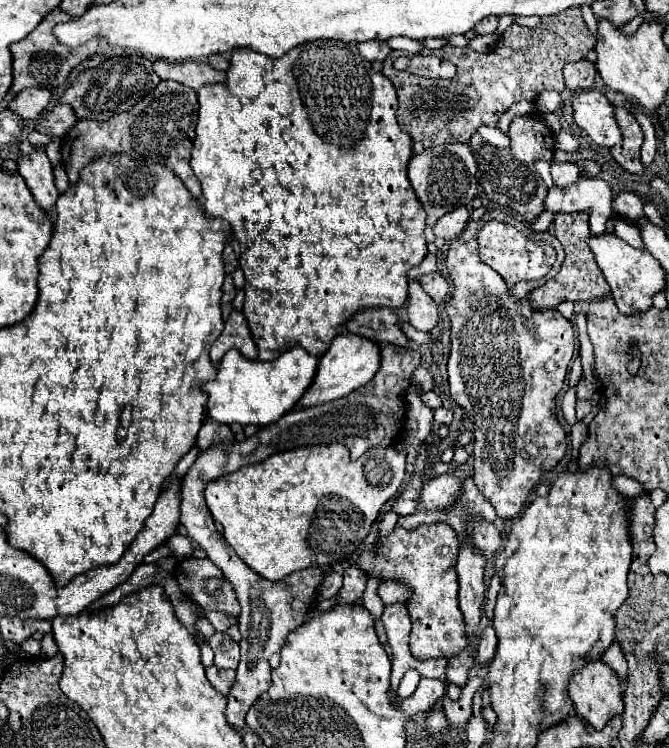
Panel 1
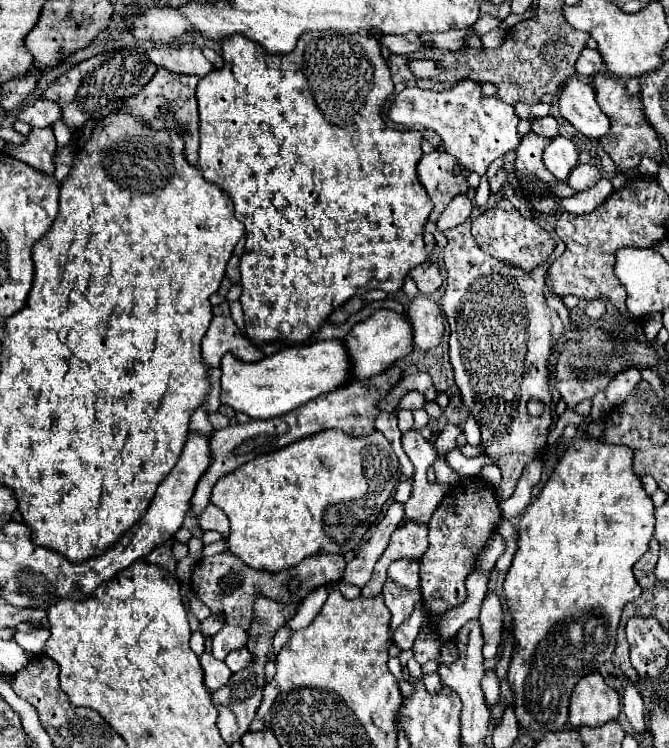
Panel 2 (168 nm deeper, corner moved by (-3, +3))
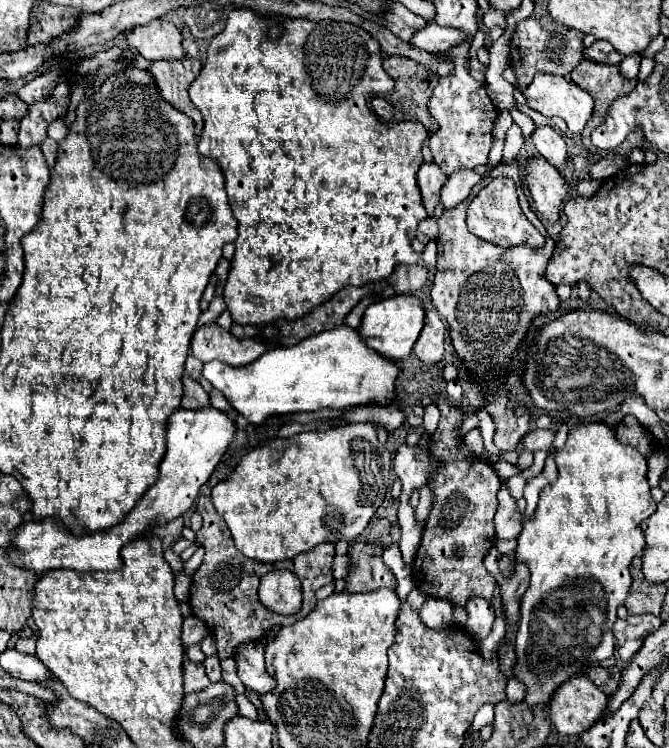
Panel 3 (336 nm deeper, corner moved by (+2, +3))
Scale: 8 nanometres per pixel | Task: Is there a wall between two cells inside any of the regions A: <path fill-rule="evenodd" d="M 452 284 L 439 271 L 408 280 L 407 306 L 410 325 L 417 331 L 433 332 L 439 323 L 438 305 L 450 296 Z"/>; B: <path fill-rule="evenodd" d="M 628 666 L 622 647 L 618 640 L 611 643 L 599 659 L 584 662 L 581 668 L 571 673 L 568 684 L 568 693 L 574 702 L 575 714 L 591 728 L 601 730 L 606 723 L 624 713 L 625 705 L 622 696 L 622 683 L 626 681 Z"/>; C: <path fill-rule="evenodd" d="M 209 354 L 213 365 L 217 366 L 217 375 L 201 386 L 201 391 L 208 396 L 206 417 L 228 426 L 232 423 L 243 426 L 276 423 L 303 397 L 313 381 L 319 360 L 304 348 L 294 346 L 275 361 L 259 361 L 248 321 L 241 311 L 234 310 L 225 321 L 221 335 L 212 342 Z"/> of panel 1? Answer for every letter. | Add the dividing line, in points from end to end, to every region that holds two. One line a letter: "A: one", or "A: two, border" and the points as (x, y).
A: two, border (419, 280), (421, 288), (437, 305)
B: two, border (599, 659), (604, 661), (623, 681)
C: two, border (256, 358), (248, 358), (236, 349), (231, 348), (220, 359), (218, 366)

